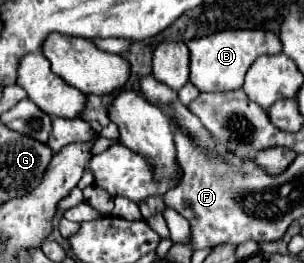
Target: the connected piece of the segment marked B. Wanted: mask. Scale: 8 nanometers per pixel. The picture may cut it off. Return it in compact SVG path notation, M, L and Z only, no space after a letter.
M222 30L200 40L192 40L190 48L190 82L200 92L226 92L242 88L242 80L252 62L264 54L282 52L282 42L268 30Z

